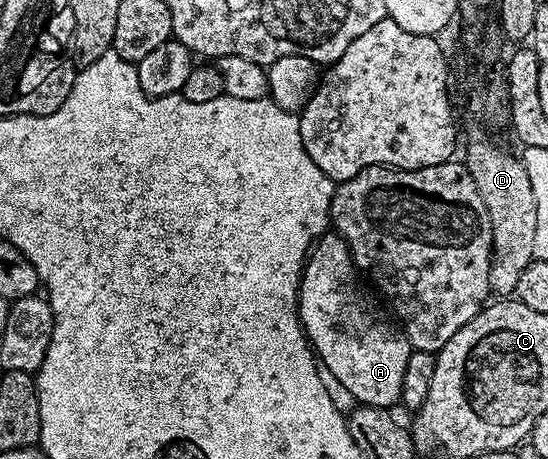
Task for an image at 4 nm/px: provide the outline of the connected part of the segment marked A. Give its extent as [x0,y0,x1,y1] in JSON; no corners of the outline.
[297,231,411,409]

